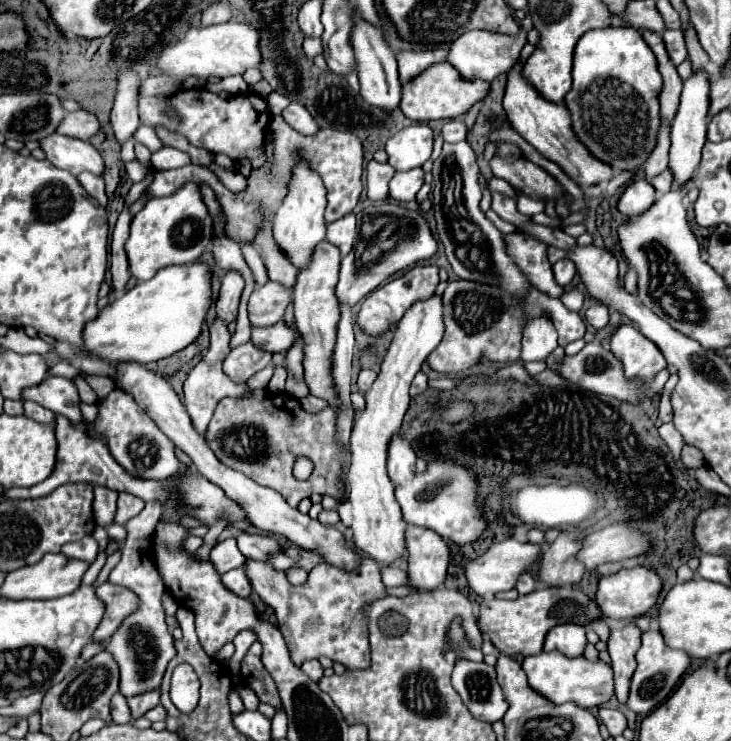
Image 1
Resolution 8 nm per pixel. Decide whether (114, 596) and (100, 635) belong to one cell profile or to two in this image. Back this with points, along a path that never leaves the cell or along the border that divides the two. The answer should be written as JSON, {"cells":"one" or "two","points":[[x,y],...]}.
{"cells":"one","points":[[118,617]]}

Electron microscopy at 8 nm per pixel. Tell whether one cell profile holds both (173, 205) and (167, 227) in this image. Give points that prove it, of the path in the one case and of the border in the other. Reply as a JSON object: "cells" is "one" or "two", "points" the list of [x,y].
{"cells":"one","points":[[169,216]]}

